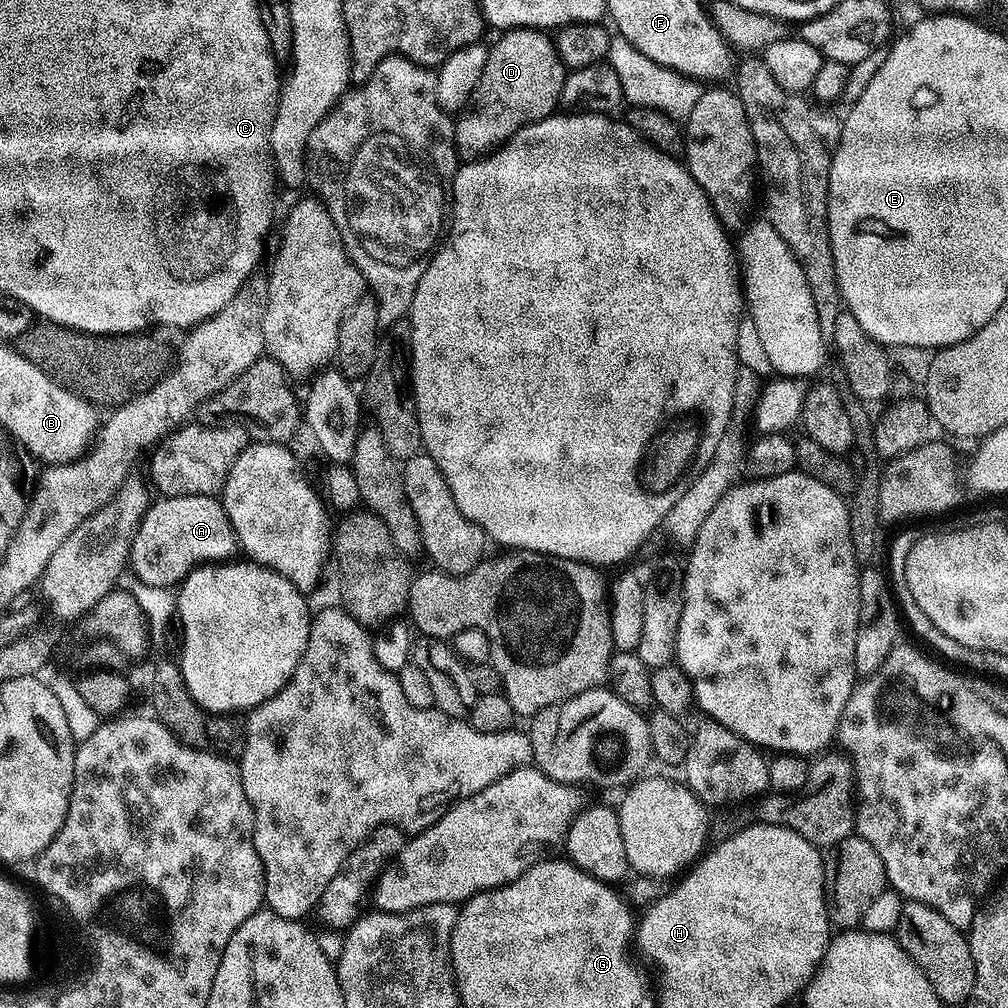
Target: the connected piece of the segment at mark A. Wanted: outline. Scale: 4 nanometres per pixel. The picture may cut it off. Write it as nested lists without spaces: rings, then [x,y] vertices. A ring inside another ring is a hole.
[[[165,496],[153,499],[148,509],[144,511],[144,516],[140,519],[135,534],[132,535],[132,544],[128,550],[128,564],[130,572],[133,572],[131,575],[146,586],[172,590],[200,565],[227,561],[237,555],[235,552],[238,552],[238,545],[232,523],[223,503],[216,496]]]

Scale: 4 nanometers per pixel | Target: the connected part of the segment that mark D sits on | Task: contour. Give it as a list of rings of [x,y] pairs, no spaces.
[[[509,28],[496,45],[488,48],[485,68],[482,70],[477,88],[466,107],[455,117],[456,155],[461,161],[479,160],[506,143],[518,130],[527,124],[545,120],[557,111],[562,82],[566,75],[564,64],[556,54],[556,47],[543,31],[534,28]]]

